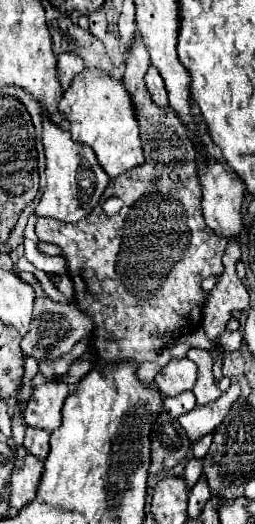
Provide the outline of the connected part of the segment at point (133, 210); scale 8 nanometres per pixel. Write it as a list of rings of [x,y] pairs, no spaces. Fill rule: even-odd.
[[[136,33],[132,49],[126,53],[126,73],[124,85],[130,91],[140,123],[140,137],[144,145],[144,163],[134,167],[132,173],[110,179],[102,201],[110,195],[118,195],[124,201],[124,207],[118,215],[106,217],[102,205],[94,207],[86,219],[78,223],[62,223],[58,219],[38,219],[36,237],[40,241],[54,243],[62,249],[68,275],[74,283],[74,301],[82,313],[92,319],[94,331],[88,341],[96,367],[106,367],[114,363],[130,361],[156,361],[160,351],[174,339],[194,333],[202,325],[202,309],[206,305],[208,293],[202,289],[202,281],[210,275],[220,275],[224,271],[222,255],[226,249],[226,239],[214,235],[206,227],[200,207],[200,185],[196,173],[196,149],[186,127],[172,109],[160,109],[152,103],[150,93],[144,85],[144,73],[150,67],[150,55]]]

